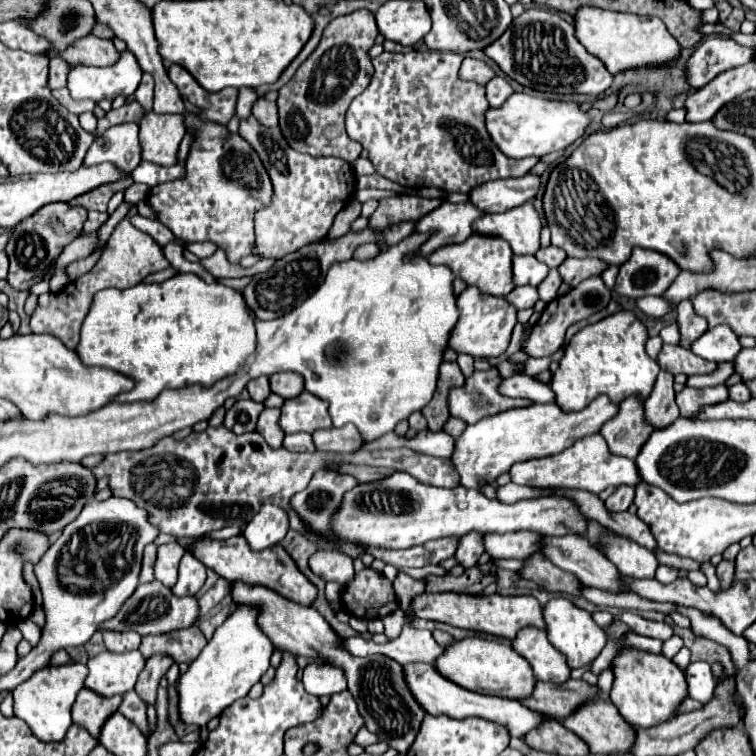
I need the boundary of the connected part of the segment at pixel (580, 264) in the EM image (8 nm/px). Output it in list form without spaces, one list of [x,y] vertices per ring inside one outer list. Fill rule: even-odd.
[[[567,258],[561,266],[559,272],[563,276],[563,282],[577,286],[579,282],[583,282],[585,278],[591,276],[599,276],[603,270],[607,268],[605,262],[599,260],[579,260],[579,258]]]

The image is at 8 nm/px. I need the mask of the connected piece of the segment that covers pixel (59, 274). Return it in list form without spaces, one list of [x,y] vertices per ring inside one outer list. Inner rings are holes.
[[[57,268],[57,270],[55,270],[55,274],[51,276],[49,284],[51,284],[51,292],[59,292],[65,284],[69,284],[69,276],[67,276],[65,268]]]

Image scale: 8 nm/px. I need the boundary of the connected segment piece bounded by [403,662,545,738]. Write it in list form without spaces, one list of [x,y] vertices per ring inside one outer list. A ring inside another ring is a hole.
[[[415,662],[415,664],[405,664],[403,674],[407,674],[407,686],[411,686],[411,694],[415,694],[415,702],[423,706],[427,714],[449,714],[451,718],[467,718],[467,716],[479,716],[497,724],[503,724],[509,728],[511,736],[525,736],[529,730],[533,730],[539,722],[545,720],[545,716],[531,712],[529,708],[521,706],[515,700],[509,698],[499,698],[499,696],[485,696],[485,694],[475,694],[471,690],[463,690],[461,686],[449,682],[443,678],[433,664],[425,662]]]

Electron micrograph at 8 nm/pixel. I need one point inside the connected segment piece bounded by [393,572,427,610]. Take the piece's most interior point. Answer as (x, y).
(407, 587)

